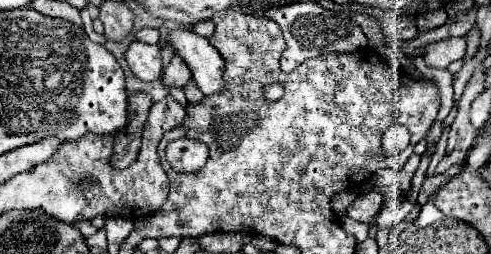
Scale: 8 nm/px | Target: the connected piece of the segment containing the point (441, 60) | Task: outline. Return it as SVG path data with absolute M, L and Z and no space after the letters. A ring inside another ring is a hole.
M455 37L455 39L445 39L445 41L439 41L439 43L427 45L423 59L429 67L445 69L449 63L463 59L465 51L467 51L465 37Z

